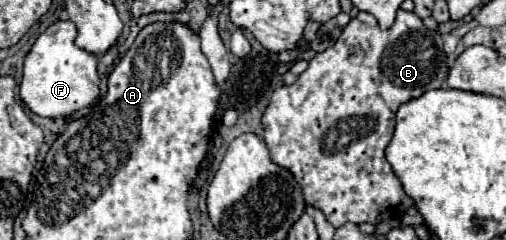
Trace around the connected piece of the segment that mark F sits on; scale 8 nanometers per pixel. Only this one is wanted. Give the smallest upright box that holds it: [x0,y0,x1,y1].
[20,20,100,118]

